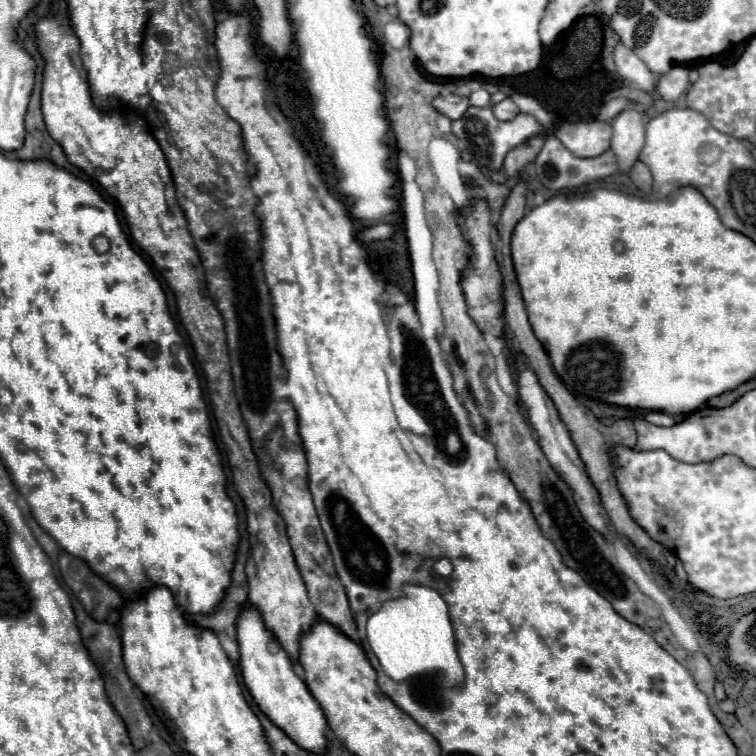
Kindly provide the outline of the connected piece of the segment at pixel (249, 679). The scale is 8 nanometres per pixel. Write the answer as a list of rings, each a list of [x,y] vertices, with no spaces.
[[[252,606],[244,608],[238,618],[238,646],[240,646],[240,668],[246,688],[250,690],[258,708],[280,728],[288,738],[292,738],[300,748],[312,754],[324,754],[328,750],[328,722],[324,718],[322,708],[310,694],[304,680],[298,676],[298,670],[292,666],[288,654],[266,630],[258,610]]]

